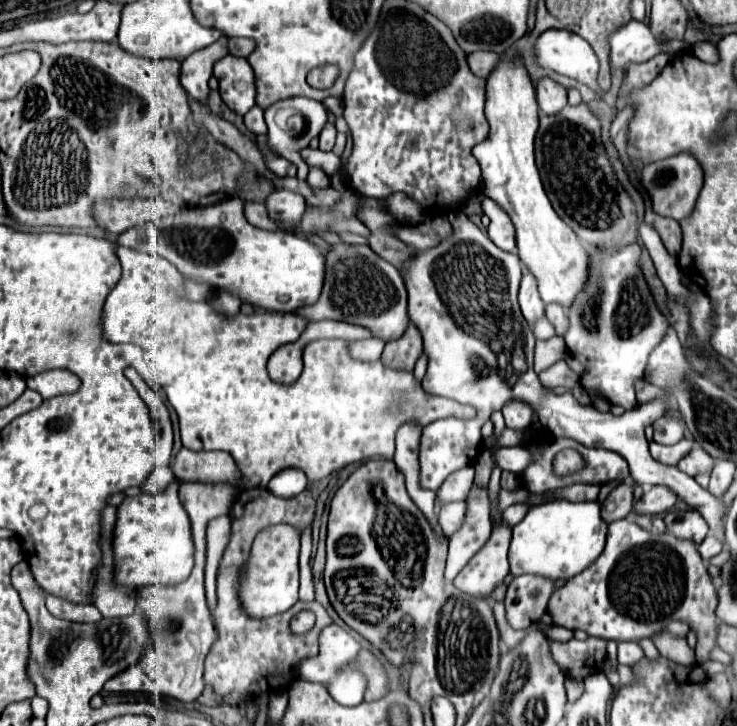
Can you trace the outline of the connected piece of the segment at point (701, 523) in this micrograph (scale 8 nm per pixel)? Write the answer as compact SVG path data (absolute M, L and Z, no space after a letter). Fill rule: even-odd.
M693 509L669 511L665 515L665 525L671 535L693 541L695 545L699 545L707 537L707 531L709 531L709 525L705 523L703 515Z

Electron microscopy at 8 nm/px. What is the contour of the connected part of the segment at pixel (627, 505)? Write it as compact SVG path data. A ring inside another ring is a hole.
M629 481L615 487L611 495L601 503L601 515L605 517L607 523L627 517L631 509L633 509L633 485Z

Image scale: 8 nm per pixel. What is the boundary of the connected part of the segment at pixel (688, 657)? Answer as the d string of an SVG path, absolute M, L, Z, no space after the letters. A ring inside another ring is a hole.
M657 633L653 635L653 643L657 645L659 653L673 663L681 663L681 665L695 663L695 653L689 649L685 639L675 639L673 635L667 635L667 633Z

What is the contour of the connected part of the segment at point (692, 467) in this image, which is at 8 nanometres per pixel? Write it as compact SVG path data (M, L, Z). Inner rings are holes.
M695 445L679 463L677 467L687 473L687 475L697 475L697 473L705 473L713 469L713 457L709 457L699 445Z

